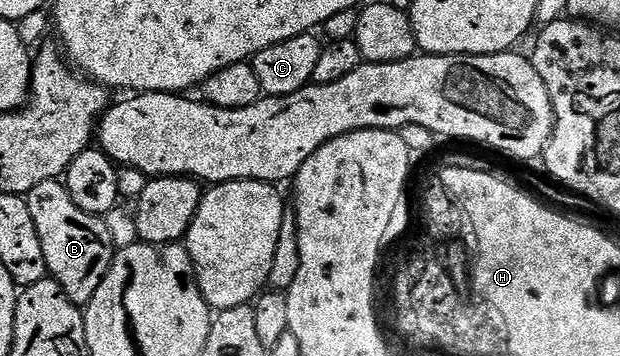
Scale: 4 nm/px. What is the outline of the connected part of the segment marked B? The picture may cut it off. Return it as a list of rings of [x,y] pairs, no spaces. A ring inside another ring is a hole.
[[[60,179],[39,182],[26,196],[25,201],[39,233],[43,246],[43,258],[47,258],[47,273],[63,286],[72,304],[84,306],[91,302],[95,290],[103,282],[115,255],[113,232],[100,216],[79,210]]]

